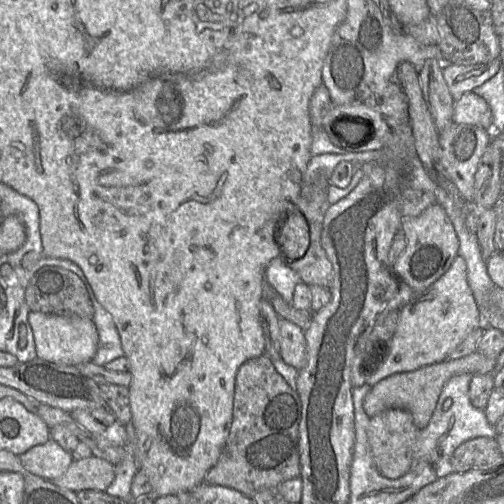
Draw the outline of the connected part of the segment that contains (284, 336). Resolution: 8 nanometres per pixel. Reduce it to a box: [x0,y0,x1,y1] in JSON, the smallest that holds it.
[279,319,307,370]

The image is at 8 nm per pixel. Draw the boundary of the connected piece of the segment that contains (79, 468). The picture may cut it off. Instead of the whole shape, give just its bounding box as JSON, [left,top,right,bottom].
[52,456,115,492]

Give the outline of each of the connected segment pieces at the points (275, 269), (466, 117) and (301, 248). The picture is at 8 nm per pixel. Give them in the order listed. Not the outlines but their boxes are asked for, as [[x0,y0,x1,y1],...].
[[265,255,300,304],[453,92,492,130],[278,208,309,259]]

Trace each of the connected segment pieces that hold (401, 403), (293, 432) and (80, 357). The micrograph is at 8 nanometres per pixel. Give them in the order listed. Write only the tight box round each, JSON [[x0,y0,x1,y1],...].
[[364,352,496,430],[204,355,301,497],[30,311,98,366]]

